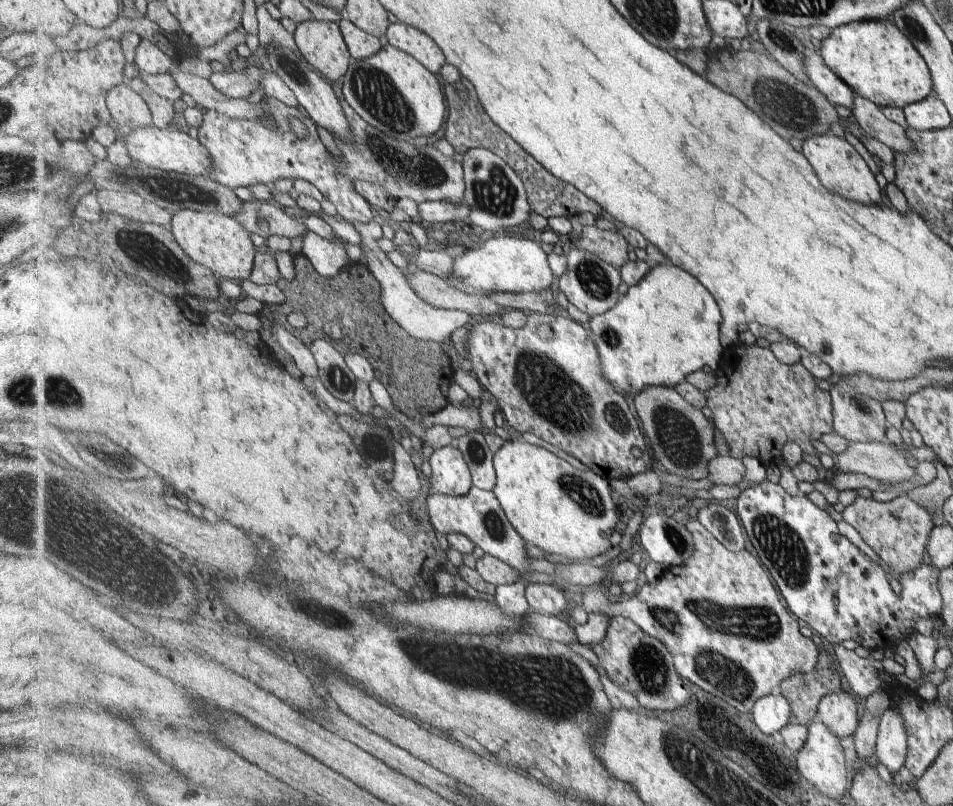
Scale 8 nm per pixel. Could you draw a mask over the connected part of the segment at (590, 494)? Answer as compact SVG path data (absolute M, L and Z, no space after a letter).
M520 434L508 439L494 454L494 468L498 480L493 492L507 519L526 542L547 554L584 563L612 550L611 536L625 521L617 502L613 502L607 478L589 468L575 468L547 448L525 442Z

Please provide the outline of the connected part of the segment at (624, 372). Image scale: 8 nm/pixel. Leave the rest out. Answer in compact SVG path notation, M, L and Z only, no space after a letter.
M653 265L645 279L628 288L625 296L606 314L590 318L596 346L602 365L602 376L623 394L635 398L648 387L677 387L703 366L718 372L722 368L725 349L720 336L724 317L711 292L689 272L679 266Z

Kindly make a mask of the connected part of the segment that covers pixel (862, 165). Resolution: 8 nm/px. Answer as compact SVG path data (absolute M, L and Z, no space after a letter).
M829 132L807 140L803 144L803 152L811 160L811 166L815 168L819 180L823 180L823 184L827 184L827 188L831 188L835 194L859 204L879 205L881 202L879 182L871 168L867 166L865 158L847 140Z

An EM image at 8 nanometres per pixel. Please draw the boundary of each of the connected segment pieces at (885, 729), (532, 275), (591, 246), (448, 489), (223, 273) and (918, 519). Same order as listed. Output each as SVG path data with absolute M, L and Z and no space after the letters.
M889 706L879 717L875 749L879 763L887 769L891 776L895 775L904 764L906 733L898 716L898 711L894 706Z
M494 236L485 245L477 246L466 250L463 256L454 259L452 273L446 282L455 289L476 295L479 297L491 297L494 293L531 293L532 291L541 292L545 288L556 288L557 278L553 276L553 270L549 266L549 256L541 250L537 242L531 238L515 238L515 236Z
M584 226L575 241L576 248L597 254L605 262L621 269L629 261L629 244L623 234L601 230L599 226Z
M444 445L430 456L431 492L443 495L464 496L474 486L469 464L462 453Z
M184 209L173 216L171 232L177 243L193 260L209 268L215 276L232 279L235 282L251 279L256 262L257 248L251 240L251 234L235 217Z
M904 495L885 503L857 496L841 514L843 520L859 533L891 572L907 575L920 566L929 532L934 528L929 514L920 505L914 504Z

